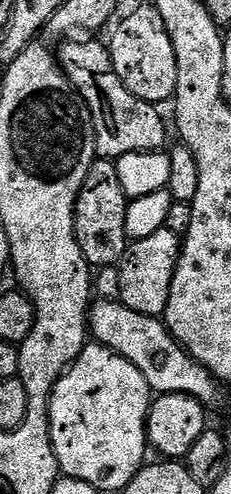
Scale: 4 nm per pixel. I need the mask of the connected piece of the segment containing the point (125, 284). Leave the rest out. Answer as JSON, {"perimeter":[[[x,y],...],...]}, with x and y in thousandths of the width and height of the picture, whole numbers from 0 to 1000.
{"perimeter":[[[719,462],[662,468],[662,476],[628,476],[628,484],[606,488],[567,488],[532,510],[532,526],[506,538],[511,607],[558,621],[558,630],[701,644],[723,630],[732,589],[749,581],[749,557],[766,549],[779,510],[784,484]]]}

